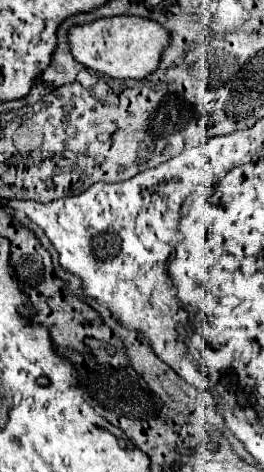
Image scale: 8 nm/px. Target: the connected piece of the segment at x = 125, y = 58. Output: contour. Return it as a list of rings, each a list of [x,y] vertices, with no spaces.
[[[115,16],[71,28],[69,42],[75,60],[85,64],[87,68],[107,74],[111,78],[143,80],[159,68],[161,54],[169,46],[171,34],[159,22],[153,22],[149,18]]]

